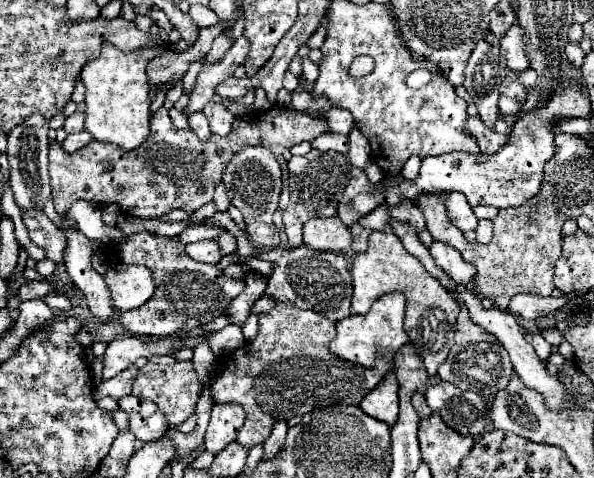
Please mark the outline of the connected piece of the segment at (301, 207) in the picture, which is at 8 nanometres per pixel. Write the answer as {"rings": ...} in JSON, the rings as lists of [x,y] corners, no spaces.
{"rings":[[[311,150],[305,156],[291,156],[291,160],[289,160],[291,200],[283,212],[283,224],[285,224],[285,234],[287,234],[289,246],[299,246],[303,242],[301,230],[307,220],[311,220],[315,216],[325,218],[325,216],[337,214],[337,204],[349,182],[349,170],[351,170],[351,164],[347,162],[347,156],[339,154],[339,152]]]}

